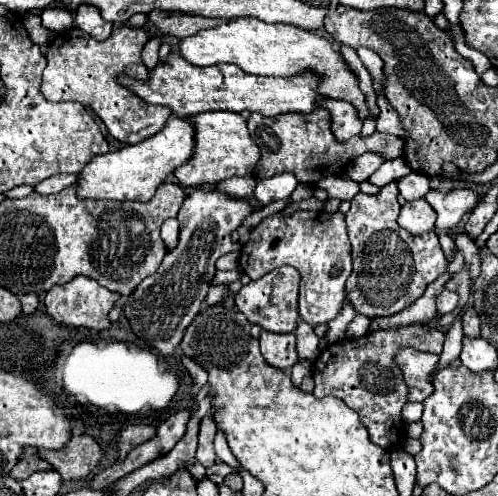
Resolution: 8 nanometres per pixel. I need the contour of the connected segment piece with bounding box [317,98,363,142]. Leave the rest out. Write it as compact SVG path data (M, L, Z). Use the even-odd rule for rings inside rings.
M319 100L321 108L329 110L331 114L331 132L335 136L337 142L345 142L353 136L357 136L361 132L363 122L357 118L355 108L349 102L341 102L341 100Z

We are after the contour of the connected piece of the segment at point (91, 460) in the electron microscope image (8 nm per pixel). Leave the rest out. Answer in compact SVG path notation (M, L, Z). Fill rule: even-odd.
M73 436L65 450L39 450L41 458L45 458L63 480L85 480L99 466L103 452L99 444L87 436Z

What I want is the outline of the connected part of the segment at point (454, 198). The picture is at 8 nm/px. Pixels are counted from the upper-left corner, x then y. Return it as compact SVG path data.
M459 188L459 190L453 190L453 192L449 192L449 194L429 190L429 192L425 194L425 200L427 200L427 202L431 204L431 208L437 212L439 242L447 261L450 263L457 249L453 240L447 236L447 230L449 230L449 228L455 228L455 226L461 222L461 218L463 218L469 210L473 210L473 208L477 206L477 202L479 202L481 198L479 198L473 190L469 190L469 188Z

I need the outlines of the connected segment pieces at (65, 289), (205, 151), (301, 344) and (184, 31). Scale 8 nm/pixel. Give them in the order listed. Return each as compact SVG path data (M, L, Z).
M77 276L71 282L63 284L63 286L53 286L47 296L45 296L45 306L47 306L47 314L51 318L55 318L57 322L65 324L65 326L77 326L77 328L93 328L93 330L107 330L111 326L109 320L109 310L115 306L115 302L119 300L117 294L111 294L109 290L105 290L103 286L99 286L97 282L93 282L91 278L85 276Z
M205 112L191 116L189 122L195 128L195 146L191 158L175 170L175 176L181 186L185 188L197 188L205 184L213 186L221 180L233 176L247 176L253 172L253 166L257 164L257 158L261 158L261 154L257 154L257 144L249 138L247 122L241 114Z
M301 320L295 330L295 336L297 336L299 358L301 360L315 360L319 356L319 338L313 332L313 326L309 326L307 322Z
M159 9L149 12L149 20L163 34L171 34L177 38L195 36L199 30L215 28L215 26L221 26L227 22L227 20L219 20L219 18L205 18L205 16L181 14L181 12L164 12Z

